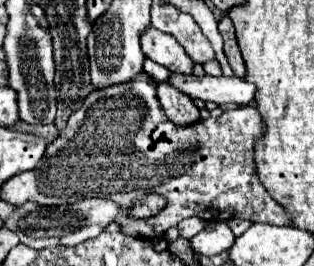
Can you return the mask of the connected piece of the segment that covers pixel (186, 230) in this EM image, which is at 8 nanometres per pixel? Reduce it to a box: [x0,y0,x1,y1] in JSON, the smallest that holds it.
[179,218,205,240]

